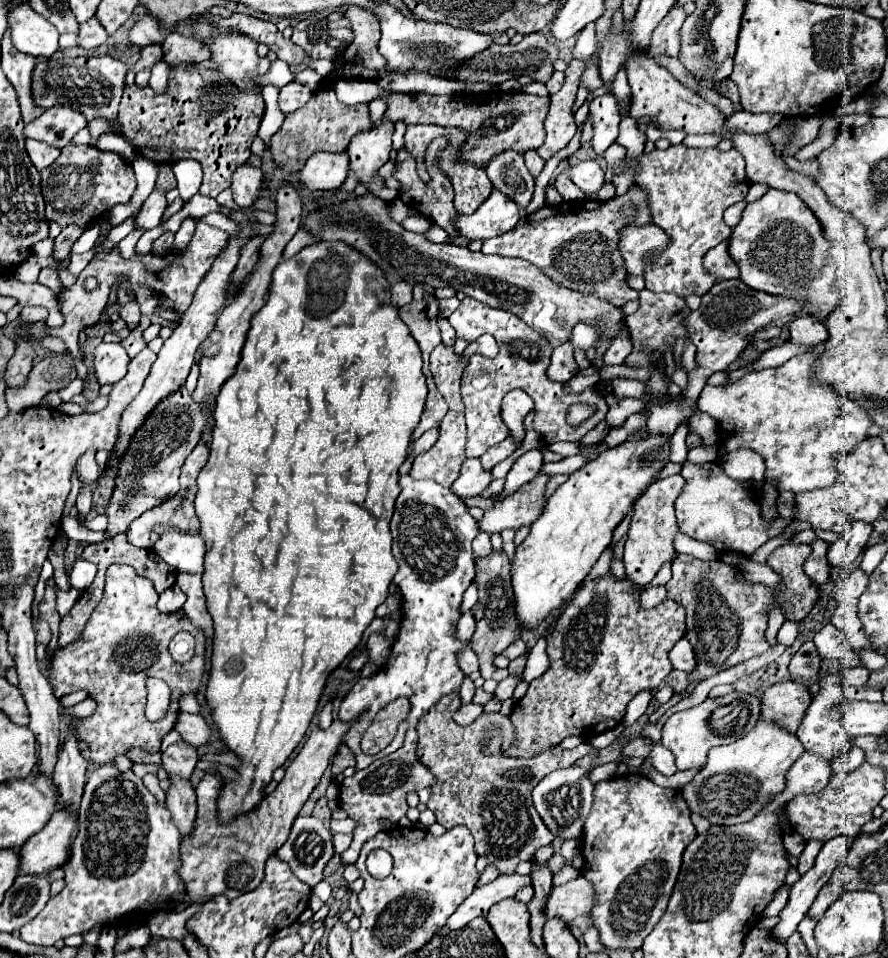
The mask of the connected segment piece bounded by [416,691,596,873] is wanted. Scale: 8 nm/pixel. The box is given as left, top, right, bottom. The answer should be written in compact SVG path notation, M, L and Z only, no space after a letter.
M452 691L448 695L444 695L436 705L432 705L432 709L428 709L418 725L418 749L416 749L416 759L426 765L430 769L430 773L436 777L436 783L430 785L432 795L430 801L426 803L426 807L436 813L436 821L444 827L444 829L452 829L456 825L464 825L470 829L470 833L476 839L476 853L478 855L486 855L488 863L498 867L500 873L514 873L516 865L520 861L530 861L536 853L536 849L552 843L554 835L548 831L548 827L544 825L544 821L540 819L540 815L536 813L534 805L532 805L532 789L552 771L556 769L566 769L572 767L580 757L592 755L596 753L596 749L592 749L588 743L582 743L570 751L558 747L546 749L544 753L530 757L530 759L514 759L514 757L504 757L504 755L484 755L482 749L488 741L486 731L491 725L497 725L502 731L502 740L504 740L504 749L509 749L514 739L514 727L509 716L504 716L500 712L485 714L482 713L474 725L468 727L460 727L452 721L452 713L455 713L460 707L459 691Z

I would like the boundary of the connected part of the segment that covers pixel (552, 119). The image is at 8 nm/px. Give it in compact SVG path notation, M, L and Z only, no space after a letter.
M572 59L564 71L566 81L562 89L550 97L550 109L548 109L548 117L544 123L546 139L544 139L544 145L537 150L544 159L550 159L556 151L564 149L576 133L572 105L576 101L578 79L582 75L582 69L584 69L584 63L578 59Z

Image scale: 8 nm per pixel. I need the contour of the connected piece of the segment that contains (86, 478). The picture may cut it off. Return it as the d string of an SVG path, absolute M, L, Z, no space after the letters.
M88 449L76 463L76 471L78 471L78 477L80 477L82 483L90 483L90 485L98 483L100 469L98 469L98 465L94 461L94 455L96 455L96 451Z

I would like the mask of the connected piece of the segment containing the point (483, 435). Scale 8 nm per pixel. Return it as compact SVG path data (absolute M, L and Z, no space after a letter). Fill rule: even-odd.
M464 297L460 301L460 307L448 317L450 325L456 331L456 337L462 337L466 343L476 341L480 335L490 333L498 341L498 357L488 359L482 357L480 353L472 353L462 375L462 399L466 405L466 427L468 427L468 439L466 439L466 455L468 457L480 457L484 455L492 445L504 441L510 431L504 425L500 417L500 401L502 397L520 387L530 397L534 397L536 403L536 415L534 415L534 431L542 437L544 443L556 443L556 441L578 441L584 437L588 431L592 431L600 421L606 417L606 401L600 395L596 387L588 387L582 393L570 393L566 389L566 383L556 383L550 381L546 375L546 369L550 365L550 355L552 355L552 345L546 337L542 337L538 331L528 327L520 317L512 315L510 311L504 309L494 309L488 305L482 305L480 301L472 297ZM572 403L592 403L598 407L598 413L594 413L586 423L580 427L570 427L566 423L566 411Z

